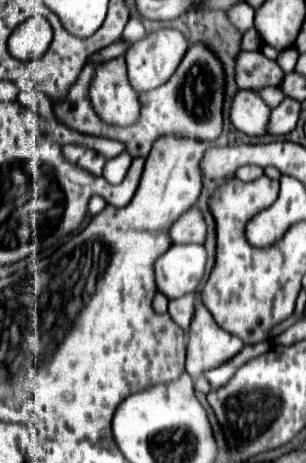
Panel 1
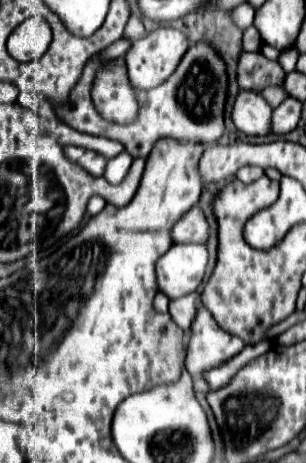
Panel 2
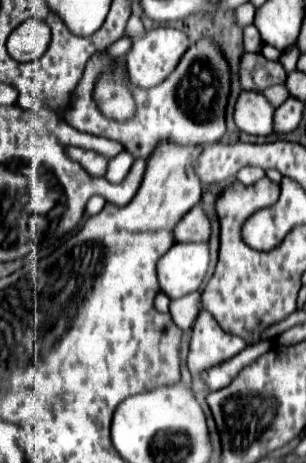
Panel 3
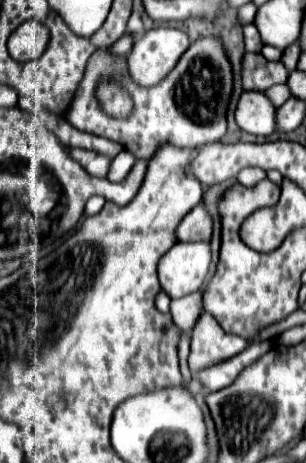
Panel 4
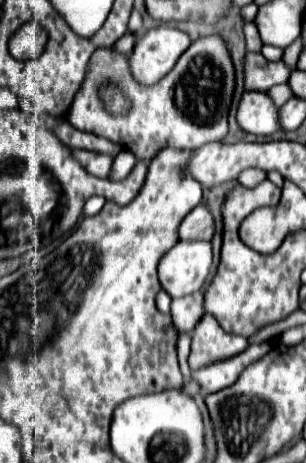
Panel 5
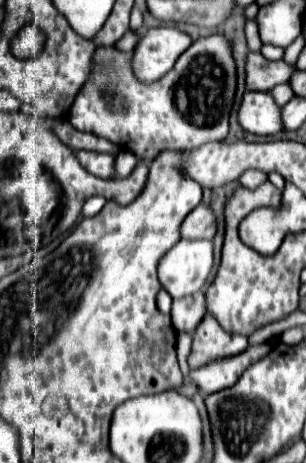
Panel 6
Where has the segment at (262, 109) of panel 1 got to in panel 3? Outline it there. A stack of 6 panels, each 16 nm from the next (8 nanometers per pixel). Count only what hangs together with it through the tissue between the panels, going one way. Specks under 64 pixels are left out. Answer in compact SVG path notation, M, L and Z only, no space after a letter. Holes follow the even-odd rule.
M244 90L236 102L234 122L246 134L266 136L274 132L274 110L264 94Z

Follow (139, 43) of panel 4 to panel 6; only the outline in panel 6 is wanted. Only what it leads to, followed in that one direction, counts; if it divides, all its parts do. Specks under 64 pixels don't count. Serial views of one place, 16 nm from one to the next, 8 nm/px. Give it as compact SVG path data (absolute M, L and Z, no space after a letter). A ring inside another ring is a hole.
M172 26L150 28L134 50L134 72L140 80L152 82L164 76L164 72L172 70L178 56L188 50L192 38Z

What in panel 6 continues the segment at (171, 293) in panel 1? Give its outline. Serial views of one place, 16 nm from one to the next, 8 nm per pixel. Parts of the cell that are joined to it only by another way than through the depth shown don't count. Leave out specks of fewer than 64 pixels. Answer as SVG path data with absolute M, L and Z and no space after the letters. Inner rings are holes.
M180 240L162 256L158 264L158 278L164 290L178 300L204 288L212 272L212 264L212 240Z

